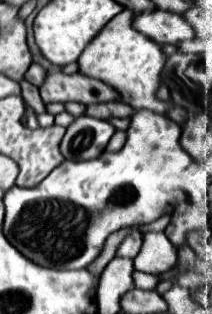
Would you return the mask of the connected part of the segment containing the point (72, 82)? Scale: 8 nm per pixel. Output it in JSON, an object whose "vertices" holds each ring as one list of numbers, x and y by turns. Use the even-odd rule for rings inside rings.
{"vertices":[[48,73,44,83,40,85,40,97,42,101,48,103,68,103,68,101,78,101,84,105,92,103,106,103,106,101,118,101,122,99,116,89,106,85,100,79,74,73]]}

